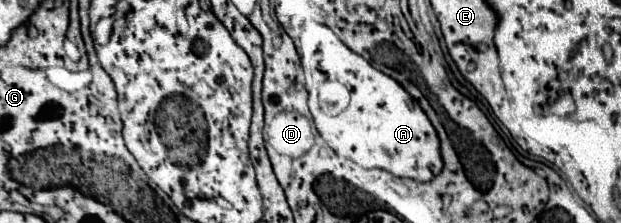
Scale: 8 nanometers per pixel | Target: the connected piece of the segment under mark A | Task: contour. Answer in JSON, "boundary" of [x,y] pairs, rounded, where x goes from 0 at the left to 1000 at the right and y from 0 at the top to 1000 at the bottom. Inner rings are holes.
{"boundary":[[[491,108],[478,170],[478,233],[491,323],[491,395],[498,413],[498,484],[504,493],[507,565],[533,664],[552,682],[585,753],[614,753],[643,798],[688,816],[710,771],[713,717],[707,691],[704,592],[691,556],[684,502],[678,502],[678,475],[652,413],[652,395],[646,395],[646,377],[562,224],[523,108]],[[520,359],[546,359],[565,404],[565,466],[546,520],[517,511],[510,404]]]}

